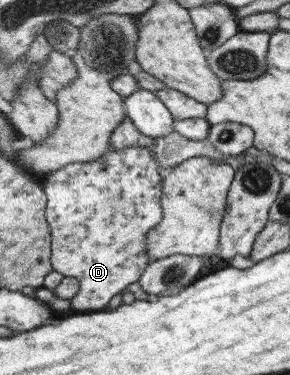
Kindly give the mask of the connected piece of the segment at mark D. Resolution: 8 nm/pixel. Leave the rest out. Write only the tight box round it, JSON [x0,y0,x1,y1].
[41,145,166,313]

